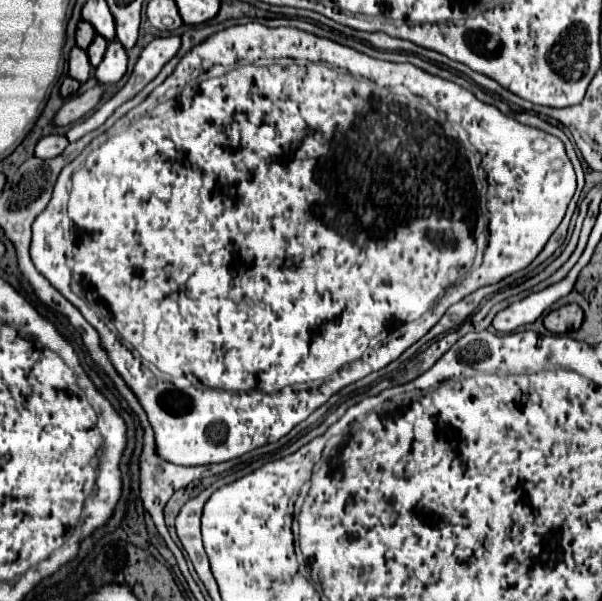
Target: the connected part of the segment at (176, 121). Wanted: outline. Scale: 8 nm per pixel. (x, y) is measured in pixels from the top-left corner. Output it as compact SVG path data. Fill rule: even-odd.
M250 21L243 26L225 28L215 36L211 36L209 40L205 40L205 44L199 44L197 48L187 52L187 56L181 58L181 64L177 66L173 78L177 78L177 82L187 82L175 88L179 94L173 94L175 90L171 90L167 80L163 86L153 90L143 104L139 104L131 112L135 114L133 120L123 120L123 124L112 126L107 132L94 139L61 171L49 206L35 218L32 224L32 239L29 246L29 254L35 268L45 278L49 278L49 282L69 302L73 302L80 312L83 312L83 316L91 326L99 330L101 342L107 348L113 360L113 366L125 378L129 388L133 388L133 392L137 394L137 398L141 400L149 416L149 422L153 424L159 456L165 460L171 460L173 464L201 466L201 464L225 462L225 460L239 458L245 452L251 452L263 444L281 440L299 422L303 422L319 406L323 406L335 392L397 360L409 346L413 346L439 322L439 318L445 314L445 310L451 304L463 300L465 296L469 296L471 292L483 286L497 284L509 274L529 266L533 258L541 252L541 248L547 244L555 228L561 224L567 204L575 194L575 170L559 138L543 130L519 124L511 116L501 114L495 106L483 104L469 90L457 86L455 82L433 76L413 64L375 60L359 50L353 50L349 46L337 44L327 38L319 38L299 28L267 28L255 21ZM229 58L235 58L237 62L243 62L243 64L239 64L235 70L229 70L225 76L207 78L197 84L197 80L203 78L203 74L207 74L215 64L229 62ZM437 110L443 112L447 120ZM449 122L459 124L467 132L469 140L473 140L473 146L477 148L477 152L483 154L483 168L489 182L487 208L491 216L487 216L487 210L481 204L483 182L479 176L479 164L475 160L475 152L465 146L463 138ZM417 164L431 164L431 174L435 172L441 176L437 176L437 180L429 180L427 178L429 174L423 174L423 172L417 174ZM67 199L69 199L69 218L75 222L75 233L71 232L69 227ZM421 210L425 210L425 216L419 218L421 236L417 236L417 212ZM485 218L489 220L489 238L487 232L486 239L475 239L475 234L479 230L481 232L485 230ZM479 240L486 243L487 250L483 254L483 264L479 268L473 268L477 254L476 242ZM74 260L75 278L81 282L81 288L75 287L72 281ZM135 350L139 352L141 358L133 358ZM153 366L163 374L155 374L151 370Z

